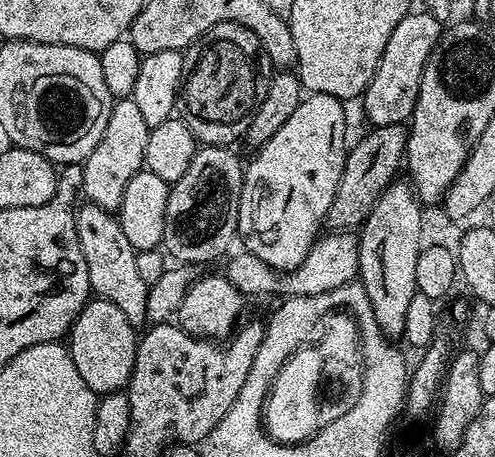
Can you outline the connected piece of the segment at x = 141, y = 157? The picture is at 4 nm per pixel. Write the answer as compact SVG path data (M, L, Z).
M131 97L118 98L114 102L113 112L107 121L107 129L103 129L99 145L91 149L80 168L82 171L79 187L88 202L99 205L104 211L116 212L120 208L123 193L127 193L131 177L135 177L135 173L144 168L149 128L147 121L143 121L139 113L139 105L135 105Z

